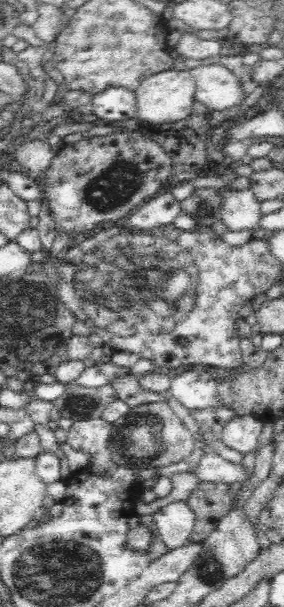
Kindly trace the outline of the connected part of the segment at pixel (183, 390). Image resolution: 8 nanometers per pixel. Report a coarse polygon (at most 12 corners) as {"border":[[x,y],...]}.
{"border":[[200,366],[171,379],[191,412],[222,407],[218,384]]}

